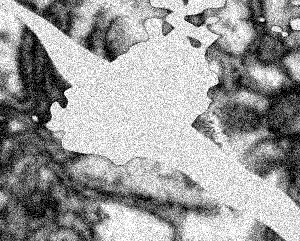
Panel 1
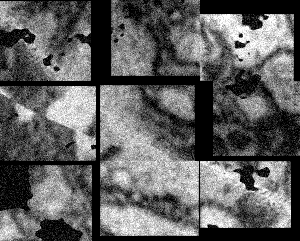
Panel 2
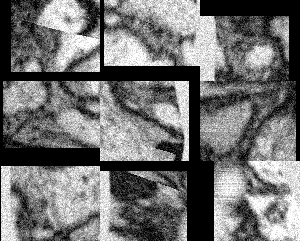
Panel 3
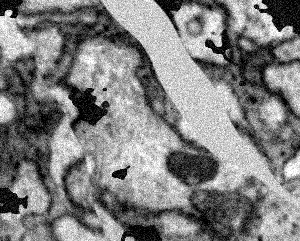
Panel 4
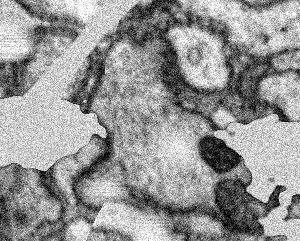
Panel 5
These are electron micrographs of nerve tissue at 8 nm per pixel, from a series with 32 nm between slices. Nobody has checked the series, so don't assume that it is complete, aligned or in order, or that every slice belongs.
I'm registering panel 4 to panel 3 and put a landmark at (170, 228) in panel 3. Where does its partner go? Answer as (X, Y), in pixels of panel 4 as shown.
(218, 209)

